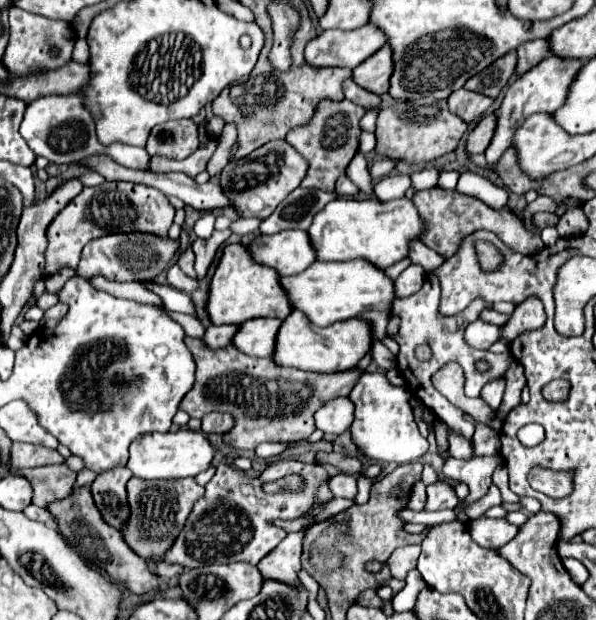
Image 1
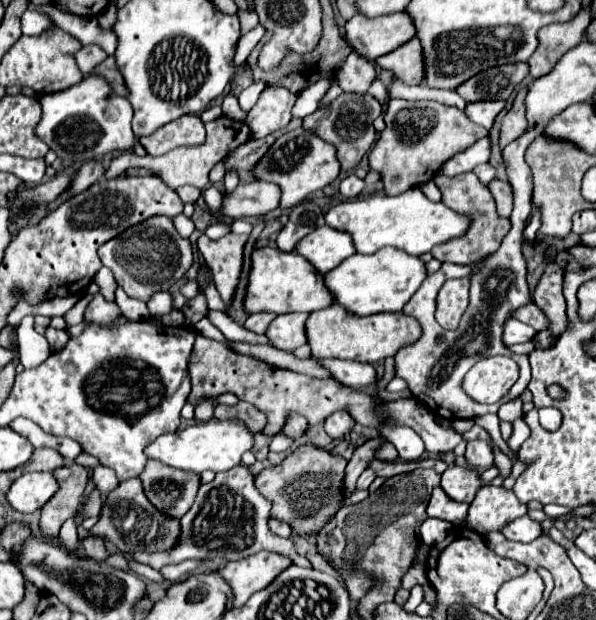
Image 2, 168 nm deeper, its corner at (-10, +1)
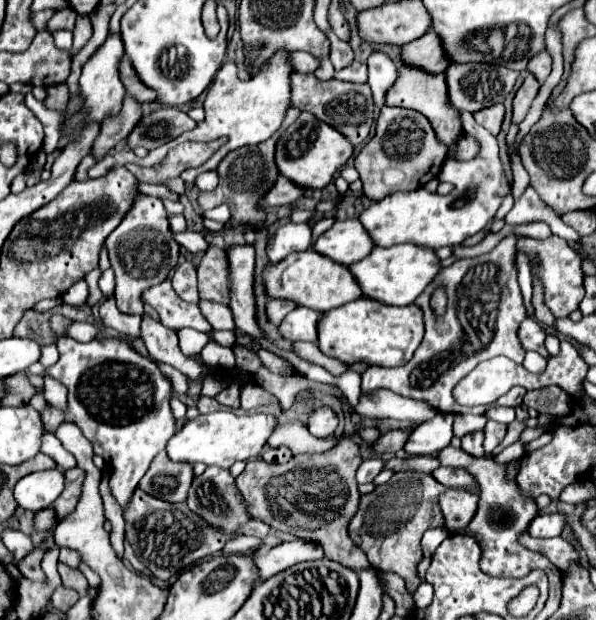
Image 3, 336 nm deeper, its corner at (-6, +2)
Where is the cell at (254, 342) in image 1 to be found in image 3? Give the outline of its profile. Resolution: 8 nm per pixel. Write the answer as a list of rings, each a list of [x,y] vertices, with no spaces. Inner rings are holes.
[[[297,307],[295,311],[291,311],[283,323],[279,325],[281,335],[289,337],[293,341],[311,341],[317,343],[317,323],[319,323],[321,315],[313,309],[307,307]]]

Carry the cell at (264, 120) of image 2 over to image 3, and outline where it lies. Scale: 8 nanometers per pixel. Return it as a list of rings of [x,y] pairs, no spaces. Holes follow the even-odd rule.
[[[293,73],[291,105],[301,111],[309,111],[317,119],[329,123],[331,127],[341,131],[353,145],[359,145],[367,139],[373,125],[373,115],[375,115],[373,95],[367,83],[345,83],[337,79],[319,81],[313,73]],[[327,103],[329,103],[329,115],[327,115]]]

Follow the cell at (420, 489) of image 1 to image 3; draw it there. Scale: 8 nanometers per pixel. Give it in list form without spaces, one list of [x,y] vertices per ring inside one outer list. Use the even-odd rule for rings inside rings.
[[[447,491],[439,497],[441,511],[445,515],[445,527],[449,531],[463,529],[469,525],[477,511],[479,495],[467,493],[467,491]]]

